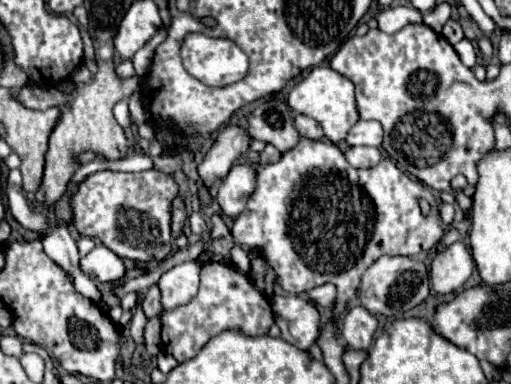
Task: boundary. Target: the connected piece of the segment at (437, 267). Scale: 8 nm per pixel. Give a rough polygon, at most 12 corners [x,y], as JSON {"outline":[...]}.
{"outline":[[462,242],[436,254],[430,282],[438,294],[456,292],[474,270]]}

